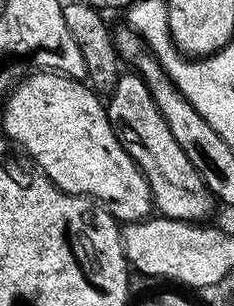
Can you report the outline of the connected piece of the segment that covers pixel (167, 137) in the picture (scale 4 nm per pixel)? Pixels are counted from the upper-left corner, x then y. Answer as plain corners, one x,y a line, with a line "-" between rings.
134,73
120,74
117,85
106,96
105,106
113,133
121,141
125,153
129,153
129,157
133,157
133,161
141,169
145,181
149,181
154,210
164,219
180,219
186,223
202,224
210,220
207,218
210,217
211,210
217,207
216,200
205,181
201,181
201,173
193,169
189,157
185,157
185,152
177,145
169,125
165,125
165,117
161,117
161,109
157,109
157,101
153,101
153,95
149,93
142,77

